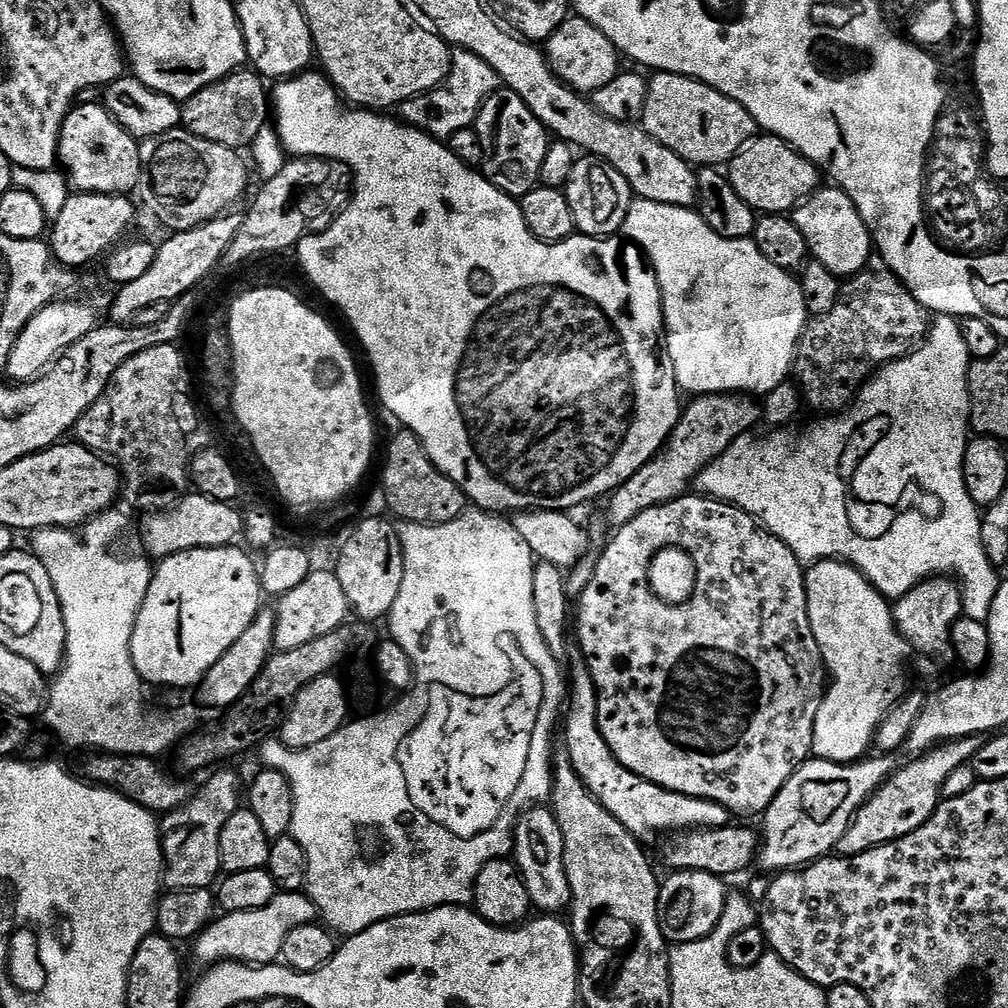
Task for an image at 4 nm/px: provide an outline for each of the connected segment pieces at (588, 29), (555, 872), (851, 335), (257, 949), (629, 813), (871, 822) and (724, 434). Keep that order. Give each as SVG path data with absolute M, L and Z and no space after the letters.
M579 14L569 15L568 19L562 22L560 29L546 42L546 55L552 73L562 83L581 94L597 92L620 71L618 50L612 45L610 38L606 38L602 30L582 19Z
M551 807L528 809L514 833L514 863L526 882L533 909L540 914L560 914L571 905L570 882L564 865L564 839Z
M873 258L869 260L868 265L858 274L847 277L841 283L840 297L834 306L834 310L830 310L830 314L813 319L808 327L804 329L804 333L800 335L800 344L796 347L796 363L794 365L794 380L798 385L800 394L803 397L803 403L813 408L814 411L820 412L816 414L836 414L841 410L847 409L849 405L855 401L859 391L868 383L870 377L877 370L886 364L892 364L896 360L900 360L903 356L908 356L916 351L921 344L928 338L928 330L930 327L930 313L918 302L918 298L914 298L914 294L910 294L910 290L898 278L898 274L894 274L894 270L890 270L890 266L885 260Z
M277 891L274 898L270 898L270 902L266 902L266 906L262 906L262 910L246 910L245 912L224 912L217 915L215 919L209 923L208 927L195 937L196 956L204 963L204 966L214 964L251 964L253 966L263 966L266 964L274 964L279 961L282 942L286 940L290 930L298 930L298 926L306 926L313 923L317 919L318 913L311 900L303 891L285 892Z
M579 654L573 655L571 660L572 680L570 676L570 692L572 688L572 697L568 700L568 717L564 720L563 747L570 754L570 762L574 766L574 770L578 770L578 778L582 778L582 782L588 787L595 800L614 818L618 818L618 822L622 822L622 826L626 826L626 830L630 830L630 834L637 838L652 836L655 832L683 834L689 830L729 827L730 814L718 802L710 802L702 798L694 798L693 796L666 790L646 778L635 776L630 770L626 770L626 766L622 766L622 762L618 762L618 758L614 758L610 746L606 746L606 742L598 730L598 722L596 721L596 683L588 672L588 663Z
M964 736L961 740L941 742L935 748L912 758L909 764L895 769L892 775L880 785L849 822L847 830L838 838L835 851L841 856L857 856L871 848L894 842L922 826L942 803L942 793L946 778L958 766L971 762L978 754L982 740L980 736Z
M725 394L722 396L701 396L683 409L680 421L674 426L668 443L652 457L650 463L642 466L625 484L607 497L608 520L613 529L621 528L630 518L650 510L650 506L676 500L689 491L688 483L695 481L707 464L712 464L738 439L747 437L748 432L762 420L762 408L747 394Z

